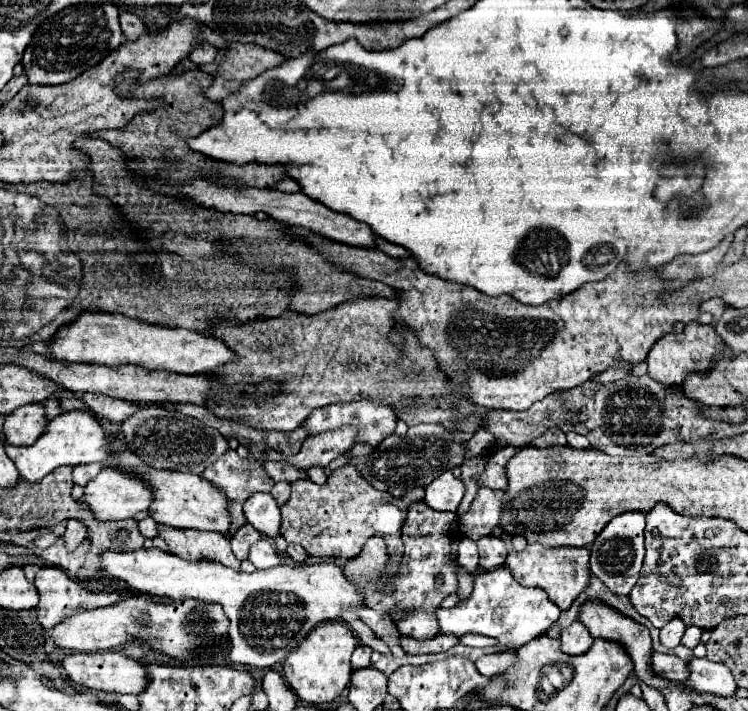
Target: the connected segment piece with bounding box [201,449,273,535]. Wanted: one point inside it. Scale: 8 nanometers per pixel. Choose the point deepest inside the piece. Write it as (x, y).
(239, 478)

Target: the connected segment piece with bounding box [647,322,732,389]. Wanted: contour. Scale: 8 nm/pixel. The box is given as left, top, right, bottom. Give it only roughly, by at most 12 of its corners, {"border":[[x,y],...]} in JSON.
{"border":[[713,325],[659,339],[649,377],[673,389],[712,353],[732,353]]}

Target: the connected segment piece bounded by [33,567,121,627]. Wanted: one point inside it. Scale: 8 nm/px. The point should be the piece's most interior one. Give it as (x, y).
(61, 597)

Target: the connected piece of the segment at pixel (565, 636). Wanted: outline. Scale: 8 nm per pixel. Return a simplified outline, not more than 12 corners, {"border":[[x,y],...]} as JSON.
{"border":[[579,621],[563,629],[561,651],[581,655],[593,637]]}

